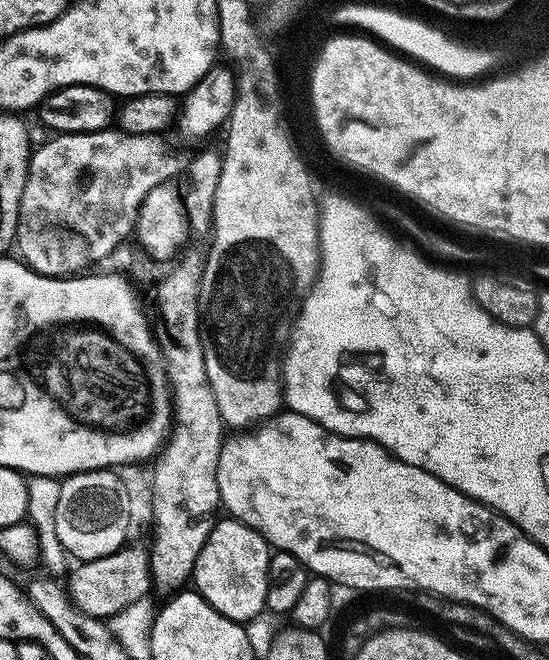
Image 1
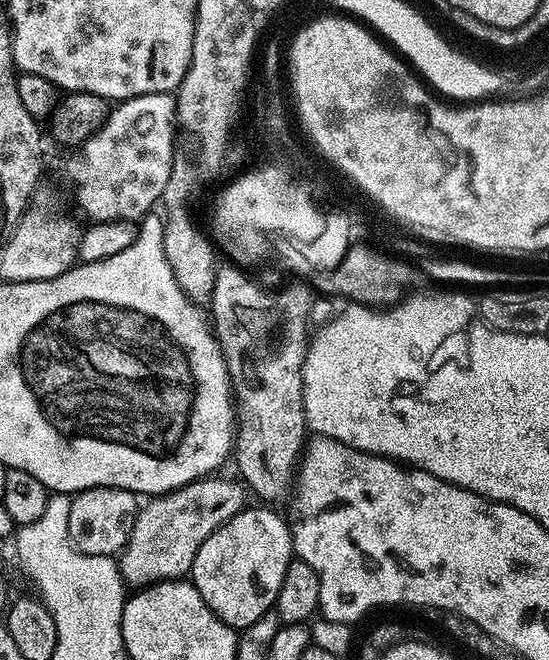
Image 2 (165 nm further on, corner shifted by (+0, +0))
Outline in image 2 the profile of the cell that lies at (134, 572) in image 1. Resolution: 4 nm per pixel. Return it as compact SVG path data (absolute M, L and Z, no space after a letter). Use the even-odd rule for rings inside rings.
M212 474L175 488L173 492L149 499L145 503L148 505L137 511L134 530L118 556L125 585L139 590L149 584L161 584L163 580L178 580L191 573L198 546L202 546L218 526L242 511L246 504L245 489L235 479L219 480L218 477Z

